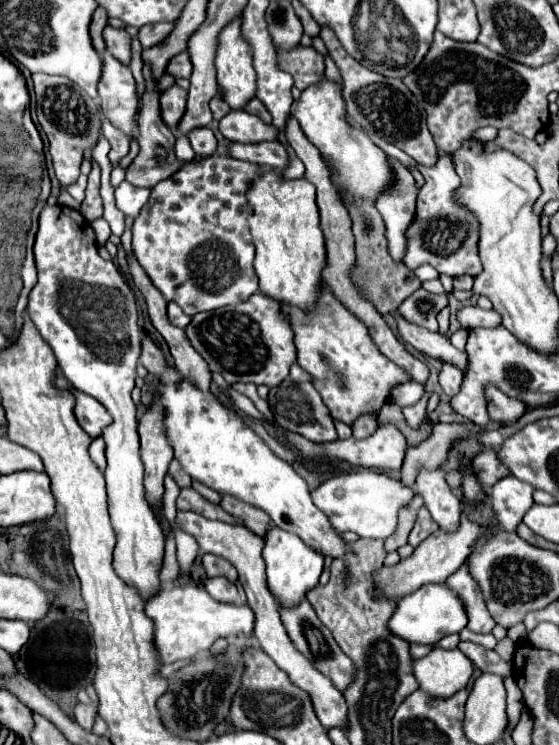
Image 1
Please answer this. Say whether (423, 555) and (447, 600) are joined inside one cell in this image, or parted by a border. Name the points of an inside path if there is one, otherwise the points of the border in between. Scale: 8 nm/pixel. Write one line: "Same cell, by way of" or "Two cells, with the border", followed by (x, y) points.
Two cells, with the border (399, 599), (401, 597), (407, 596), (408, 594), (416, 592), (416, 590), (419, 590), (422, 586), (425, 586), (426, 584), (446, 583)

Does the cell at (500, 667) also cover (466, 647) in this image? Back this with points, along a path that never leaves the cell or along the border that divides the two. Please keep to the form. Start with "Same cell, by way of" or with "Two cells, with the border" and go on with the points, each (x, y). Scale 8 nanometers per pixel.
Same cell, by way of (482, 663)

